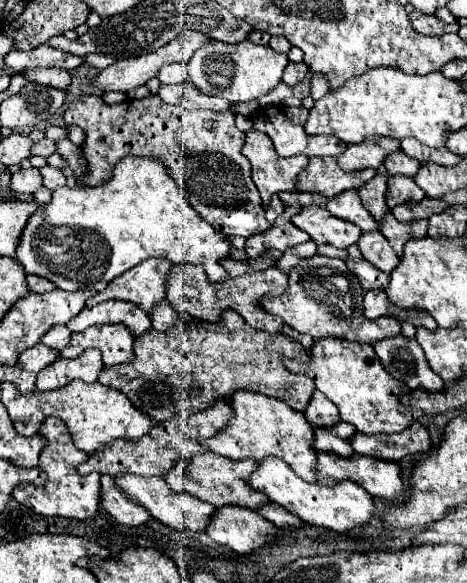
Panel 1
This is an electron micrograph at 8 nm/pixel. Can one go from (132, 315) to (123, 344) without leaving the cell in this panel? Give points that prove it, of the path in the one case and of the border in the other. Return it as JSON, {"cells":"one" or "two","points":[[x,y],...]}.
{"cells":"two","points":[[72,333],[81,333],[93,326],[104,326],[107,324],[122,324],[129,328],[131,334],[134,336],[134,339]]}

